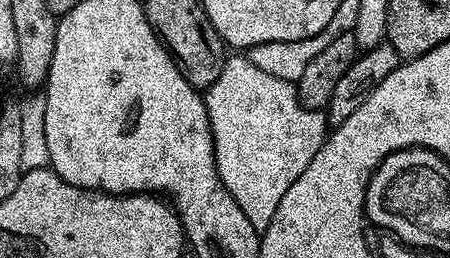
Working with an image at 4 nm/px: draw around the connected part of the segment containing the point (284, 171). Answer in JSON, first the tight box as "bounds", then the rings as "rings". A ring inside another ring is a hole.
{"bounds":[204,56,328,232],"rings":[[[246,56],[227,57],[224,68],[220,68],[220,76],[216,76],[211,86],[205,87],[204,97],[212,128],[218,179],[224,188],[228,188],[232,200],[240,204],[244,216],[248,216],[248,224],[259,232],[264,231],[268,224],[272,224],[272,216],[276,216],[276,208],[280,200],[284,200],[284,192],[300,180],[300,172],[312,164],[312,156],[316,156],[326,143],[328,123],[325,113],[302,105],[295,83],[268,76],[268,72],[256,68],[256,64],[252,64]]]}

